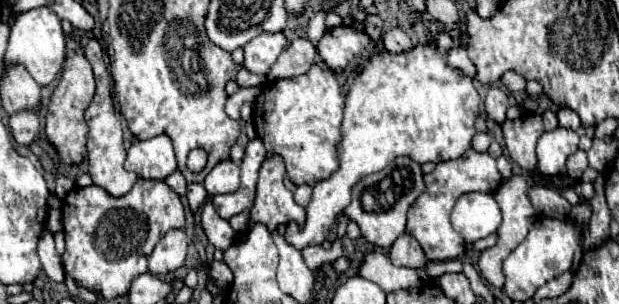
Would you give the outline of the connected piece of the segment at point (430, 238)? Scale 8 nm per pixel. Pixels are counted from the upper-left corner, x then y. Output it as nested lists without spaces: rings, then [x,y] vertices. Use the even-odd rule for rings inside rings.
[[[470,147],[468,153],[464,153],[458,159],[440,161],[432,173],[424,175],[424,181],[426,181],[426,191],[416,199],[416,203],[408,211],[406,233],[412,235],[422,245],[430,261],[458,259],[464,255],[466,243],[460,237],[460,233],[454,231],[450,223],[450,211],[456,199],[464,193],[472,193],[472,191],[494,193],[500,187],[502,177],[500,177],[500,171],[496,169],[496,159],[492,159],[488,153],[480,153]]]

